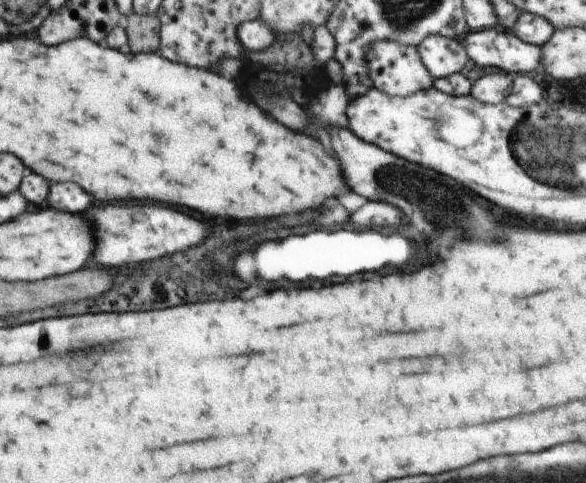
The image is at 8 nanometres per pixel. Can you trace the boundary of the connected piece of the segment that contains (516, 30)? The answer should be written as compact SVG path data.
M522 11L510 32L524 43L542 46L554 34L555 29L546 18Z

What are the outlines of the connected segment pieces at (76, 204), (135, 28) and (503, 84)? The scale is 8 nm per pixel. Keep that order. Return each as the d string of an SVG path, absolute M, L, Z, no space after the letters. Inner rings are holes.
M60 182L60 184L52 184L52 192L48 197L48 204L52 209L78 215L78 212L84 213L86 208L90 208L92 198L78 184Z
M133 12L124 24L132 53L154 53L159 49L161 22L157 15Z
M489 71L490 76L476 80L471 86L471 95L483 103L498 104L512 94L514 76L509 73Z

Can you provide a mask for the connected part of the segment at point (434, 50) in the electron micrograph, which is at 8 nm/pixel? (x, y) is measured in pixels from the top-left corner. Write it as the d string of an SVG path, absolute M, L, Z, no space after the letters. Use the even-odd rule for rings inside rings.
M430 35L417 46L417 51L434 80L465 72L471 66L463 43L456 39Z

